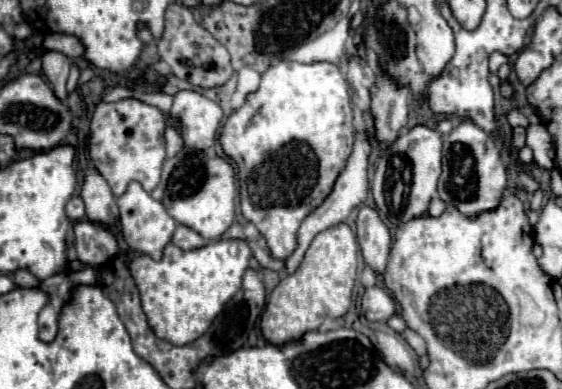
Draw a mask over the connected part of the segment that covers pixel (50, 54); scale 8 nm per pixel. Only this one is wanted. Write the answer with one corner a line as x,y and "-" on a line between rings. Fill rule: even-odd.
46,51
42,55
42,73
46,75
52,91
56,91
56,97
60,101
66,99
66,79
70,71
70,61
64,53
58,51

